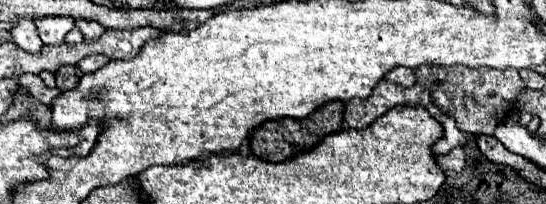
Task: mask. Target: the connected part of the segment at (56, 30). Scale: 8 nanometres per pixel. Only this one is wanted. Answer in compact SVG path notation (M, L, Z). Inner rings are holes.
M48 16L44 20L36 20L34 22L38 28L38 34L42 38L44 44L62 44L64 36L74 28L74 20L72 18L56 18L56 16Z

